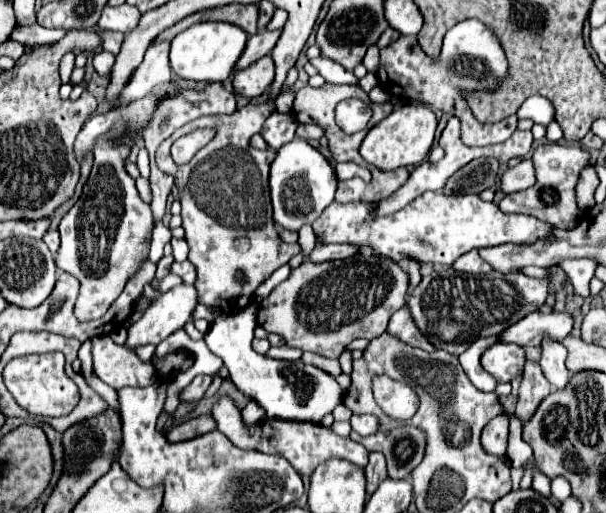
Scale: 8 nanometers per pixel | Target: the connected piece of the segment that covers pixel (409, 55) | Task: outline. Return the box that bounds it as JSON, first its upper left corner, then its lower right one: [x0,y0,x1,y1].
[381,19,517,145]

